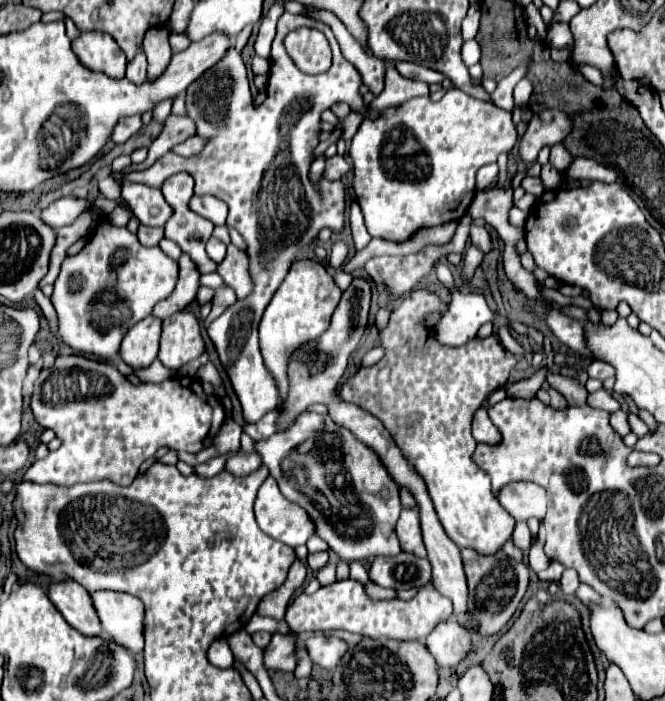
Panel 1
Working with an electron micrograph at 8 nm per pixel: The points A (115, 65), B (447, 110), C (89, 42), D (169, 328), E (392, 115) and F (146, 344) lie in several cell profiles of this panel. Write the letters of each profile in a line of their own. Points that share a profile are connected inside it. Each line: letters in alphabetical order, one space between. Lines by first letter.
A C
B E
D
F

